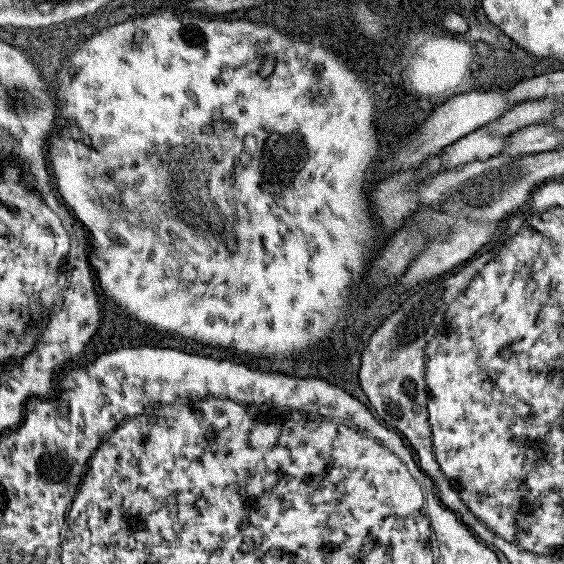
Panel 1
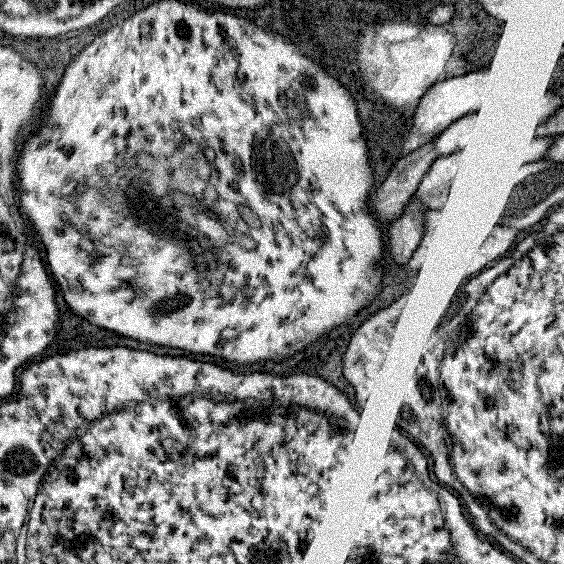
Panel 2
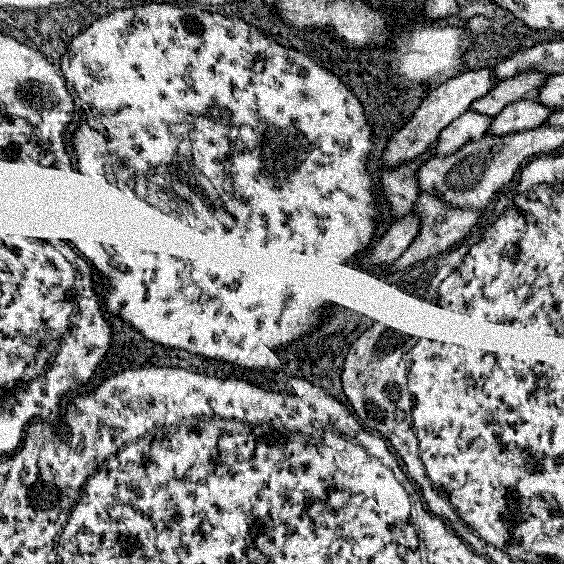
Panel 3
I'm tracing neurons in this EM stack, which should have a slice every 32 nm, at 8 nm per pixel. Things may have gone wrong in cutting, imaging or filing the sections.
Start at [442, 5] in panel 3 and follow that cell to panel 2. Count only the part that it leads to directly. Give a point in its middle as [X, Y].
[444, 14]

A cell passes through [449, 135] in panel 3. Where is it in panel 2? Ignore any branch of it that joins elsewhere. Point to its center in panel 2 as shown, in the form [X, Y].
[460, 134]

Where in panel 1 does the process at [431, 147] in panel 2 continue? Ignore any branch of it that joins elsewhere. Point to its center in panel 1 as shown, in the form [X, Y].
[395, 195]

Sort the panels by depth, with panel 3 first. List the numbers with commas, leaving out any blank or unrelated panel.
3, 1, 2

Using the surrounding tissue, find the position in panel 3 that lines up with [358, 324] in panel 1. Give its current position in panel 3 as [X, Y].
[349, 328]

